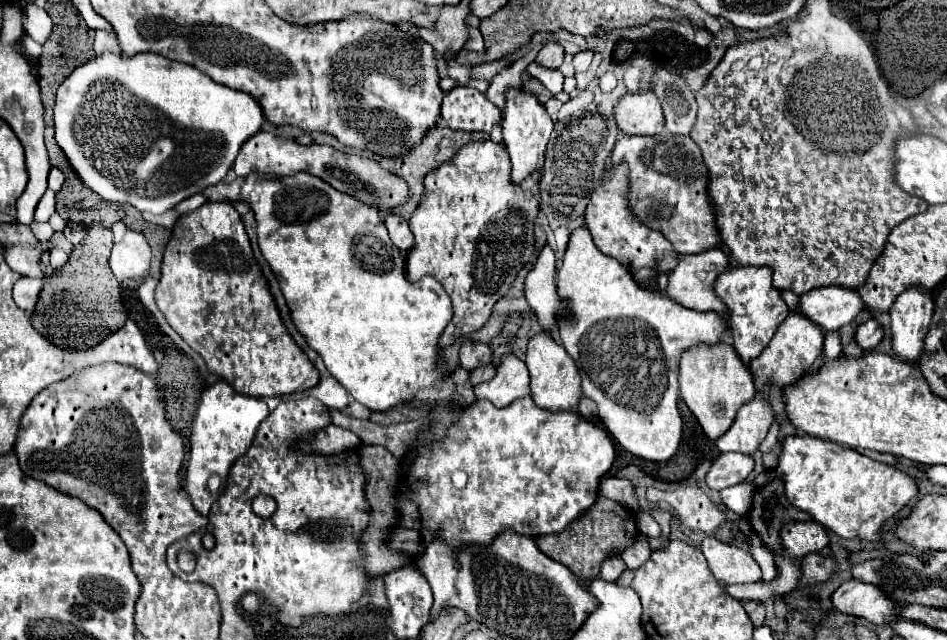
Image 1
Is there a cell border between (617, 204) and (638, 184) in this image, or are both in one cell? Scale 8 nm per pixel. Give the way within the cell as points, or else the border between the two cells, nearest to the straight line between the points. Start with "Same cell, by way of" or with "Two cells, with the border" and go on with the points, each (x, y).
Two cells, with the border (609, 165), (617, 166), (618, 164), (625, 163), (628, 167), (628, 204), (630, 210), (633, 217), (649, 229)

